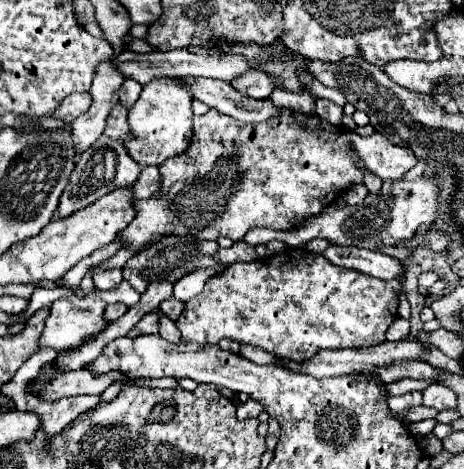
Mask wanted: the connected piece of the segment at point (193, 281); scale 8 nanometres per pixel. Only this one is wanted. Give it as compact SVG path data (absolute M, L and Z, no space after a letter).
M215 264L215 266L211 266L211 268L205 268L203 272L191 272L191 276L183 276L183 280L177 280L177 282L175 282L175 292L173 292L173 296L179 298L179 300L183 300L183 302L195 298L197 294L201 294L205 282L207 282L209 278L213 278L215 274L223 272L223 270L225 270L223 264Z

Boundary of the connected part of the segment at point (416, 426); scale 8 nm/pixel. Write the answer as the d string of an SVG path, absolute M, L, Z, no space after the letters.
M426 419L419 422L411 423L409 428L413 434L419 434L421 436L426 436L433 432L434 427L437 424L435 419Z

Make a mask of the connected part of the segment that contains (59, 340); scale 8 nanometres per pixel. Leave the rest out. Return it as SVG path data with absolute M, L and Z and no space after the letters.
M96 293L85 298L55 300L41 334L41 346L53 346L57 352L63 352L83 338L101 332L105 326L104 309L105 302Z

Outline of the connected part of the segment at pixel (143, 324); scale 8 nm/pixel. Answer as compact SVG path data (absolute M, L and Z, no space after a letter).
M151 312L151 314L145 314L143 320L139 320L139 324L135 324L135 328L127 336L137 338L141 334L157 334L157 332L159 332L159 314Z

